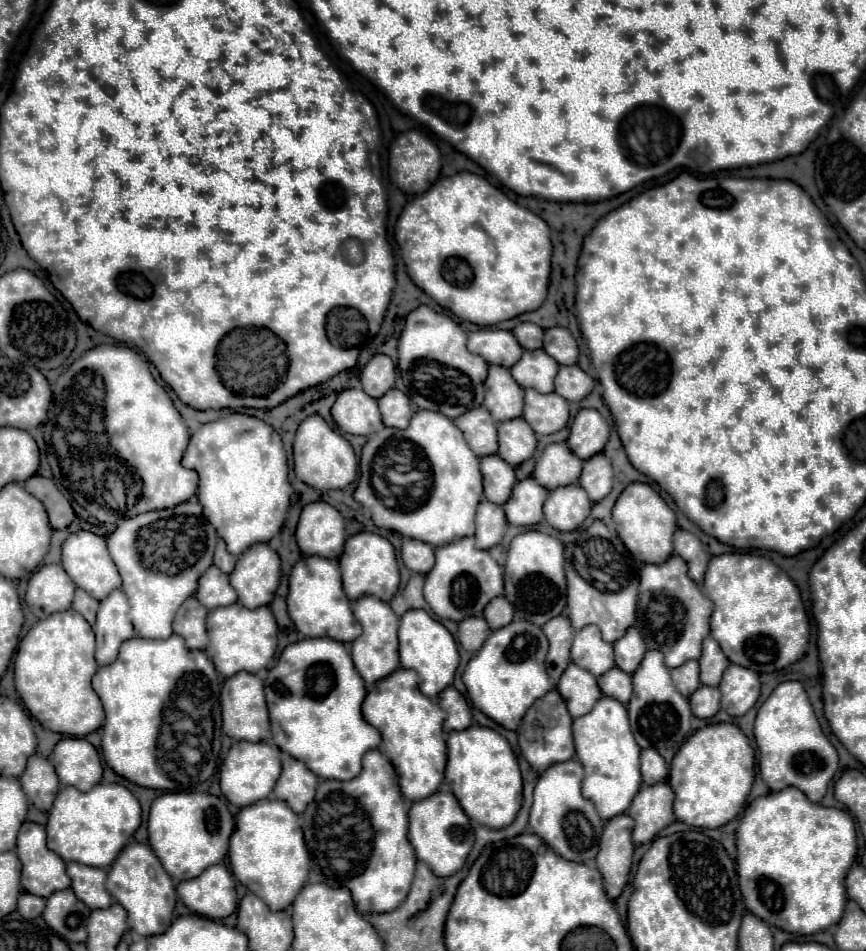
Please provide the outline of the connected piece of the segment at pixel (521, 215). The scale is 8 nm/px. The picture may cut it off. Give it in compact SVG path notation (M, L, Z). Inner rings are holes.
M468 171L438 179L426 193L414 197L396 221L396 237L410 279L438 305L464 321L488 327L526 311L538 309L546 299L550 279L550 227L530 209L520 207L484 177Z

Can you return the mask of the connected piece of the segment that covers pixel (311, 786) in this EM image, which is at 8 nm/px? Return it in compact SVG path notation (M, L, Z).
M288 755L282 757L282 775L276 781L274 797L288 803L288 807L296 813L302 813L306 805L314 799L318 785L318 777L308 771L304 761L292 759Z

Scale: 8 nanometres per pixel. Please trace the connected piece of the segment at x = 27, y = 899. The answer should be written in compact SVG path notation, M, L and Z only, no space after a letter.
M22 891L20 897L18 897L18 913L24 917L24 919L34 919L38 915L42 915L44 911L44 899L42 897L36 897L32 893L26 893Z

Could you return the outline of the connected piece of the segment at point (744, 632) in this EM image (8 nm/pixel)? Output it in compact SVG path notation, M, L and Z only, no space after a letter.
M752 553L714 555L708 563L702 591L716 607L710 619L712 637L732 663L756 673L770 673L784 669L806 653L810 623L800 593L770 559Z

